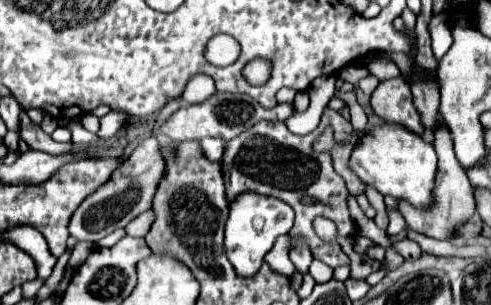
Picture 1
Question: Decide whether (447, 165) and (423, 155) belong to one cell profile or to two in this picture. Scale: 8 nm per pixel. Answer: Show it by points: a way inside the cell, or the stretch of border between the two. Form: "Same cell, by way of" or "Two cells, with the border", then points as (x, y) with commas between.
Two cells, with the border (398, 199), (407, 200), (412, 206), (426, 209), (427, 211), (432, 207), (438, 157), (431, 140)

